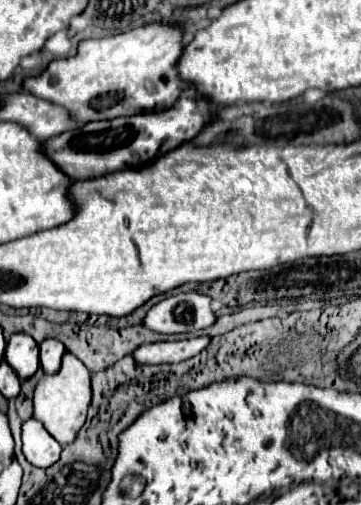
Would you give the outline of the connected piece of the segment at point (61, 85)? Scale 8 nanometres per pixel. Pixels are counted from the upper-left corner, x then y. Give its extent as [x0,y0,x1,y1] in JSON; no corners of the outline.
[21,24,187,122]

